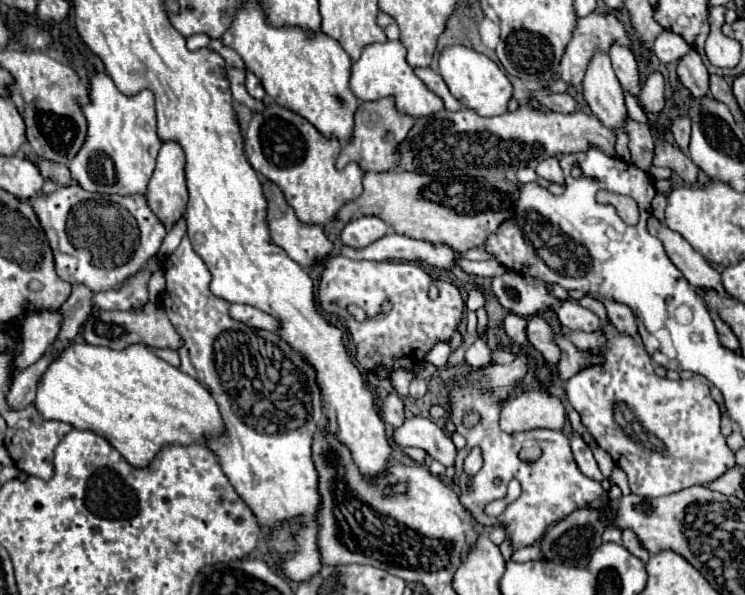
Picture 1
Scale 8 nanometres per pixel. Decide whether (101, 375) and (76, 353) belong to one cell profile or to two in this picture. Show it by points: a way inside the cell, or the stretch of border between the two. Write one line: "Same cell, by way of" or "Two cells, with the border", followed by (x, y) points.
Same cell, by way of (98, 355)

